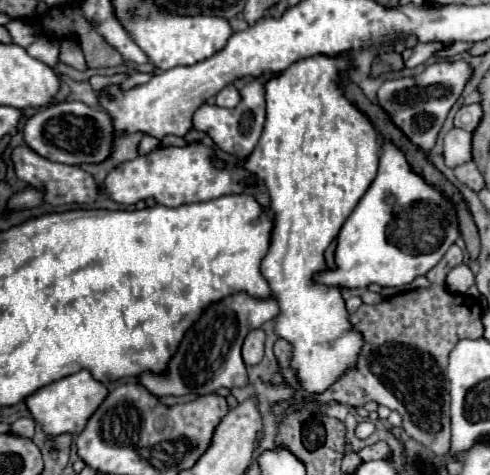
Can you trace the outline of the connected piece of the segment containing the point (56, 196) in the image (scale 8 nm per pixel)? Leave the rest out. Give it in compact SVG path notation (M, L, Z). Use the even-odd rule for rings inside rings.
M25 144L13 148L11 162L15 166L17 178L34 188L41 188L45 192L45 202L49 202L53 206L85 204L85 202L89 204L99 194L99 186L95 184L91 174L87 174L79 166L67 166L67 164L59 164L59 162L51 162L47 158L41 158L37 152L29 150L29 146L25 146Z

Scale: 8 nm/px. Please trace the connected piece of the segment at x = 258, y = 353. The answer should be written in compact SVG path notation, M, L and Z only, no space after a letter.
M261 328L251 330L243 342L243 362L247 366L259 364L263 358L263 340L265 340L265 332Z

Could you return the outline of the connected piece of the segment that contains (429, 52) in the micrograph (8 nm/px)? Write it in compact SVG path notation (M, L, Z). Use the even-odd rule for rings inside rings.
M419 42L417 46L413 48L407 48L403 52L403 60L405 60L405 66L407 68L415 68L419 64L425 64L429 58L433 58L439 50L451 46L451 42Z

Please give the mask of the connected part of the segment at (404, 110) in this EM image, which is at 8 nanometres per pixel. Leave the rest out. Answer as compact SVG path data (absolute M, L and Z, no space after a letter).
M441 60L427 66L421 74L409 78L385 80L377 92L377 102L385 108L391 120L409 136L413 144L429 152L437 140L437 134L461 96L467 82L473 78L473 68L465 60Z

